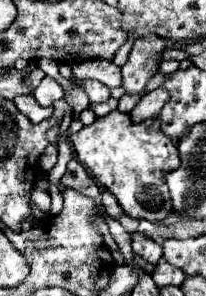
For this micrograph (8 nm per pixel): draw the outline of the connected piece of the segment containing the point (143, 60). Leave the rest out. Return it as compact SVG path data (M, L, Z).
M146 36L134 42L134 48L128 54L128 62L122 66L122 88L130 96L142 96L146 84L158 70L160 54L166 48L166 42L160 36Z

